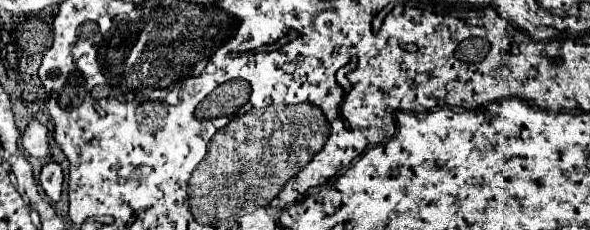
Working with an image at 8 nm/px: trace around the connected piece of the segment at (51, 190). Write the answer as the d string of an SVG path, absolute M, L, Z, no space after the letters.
M48 163L42 167L40 173L40 185L44 189L44 193L52 199L52 201L60 201L60 193L62 193L62 169L58 163Z

